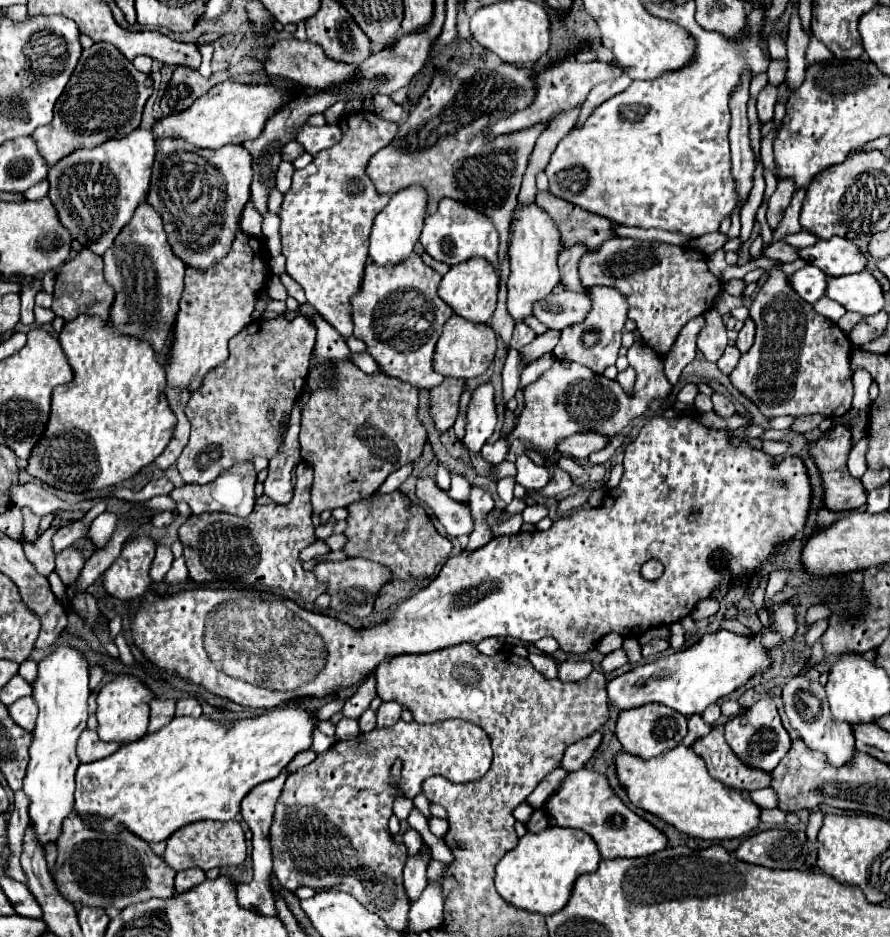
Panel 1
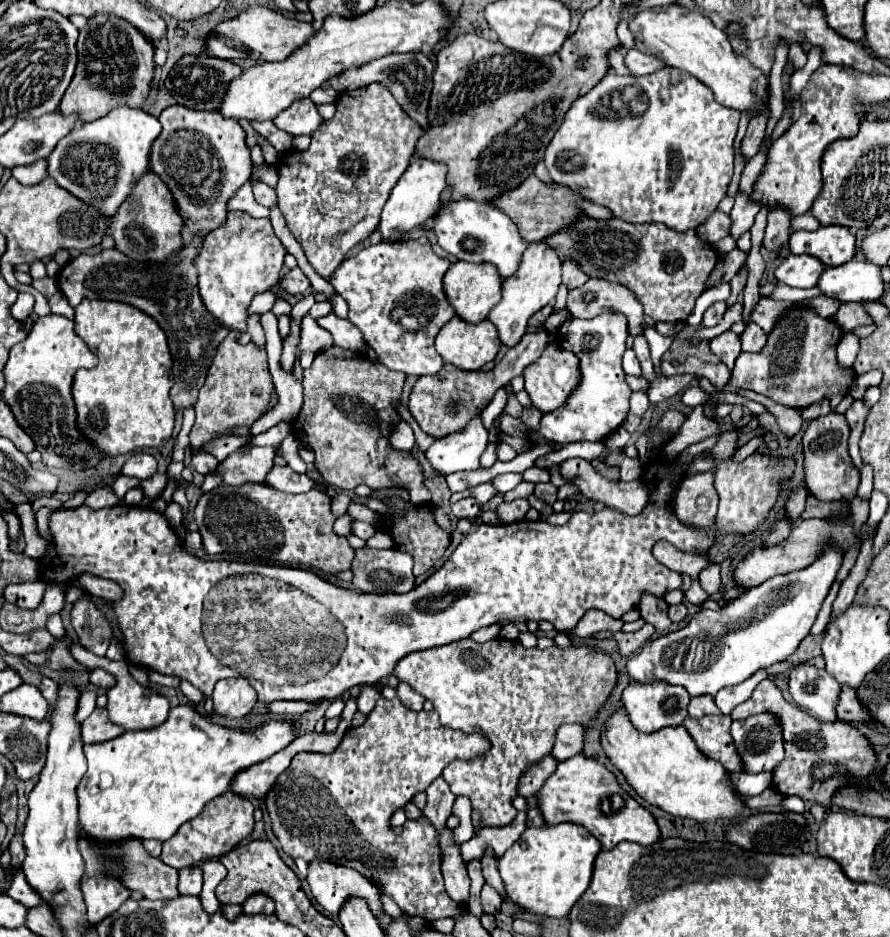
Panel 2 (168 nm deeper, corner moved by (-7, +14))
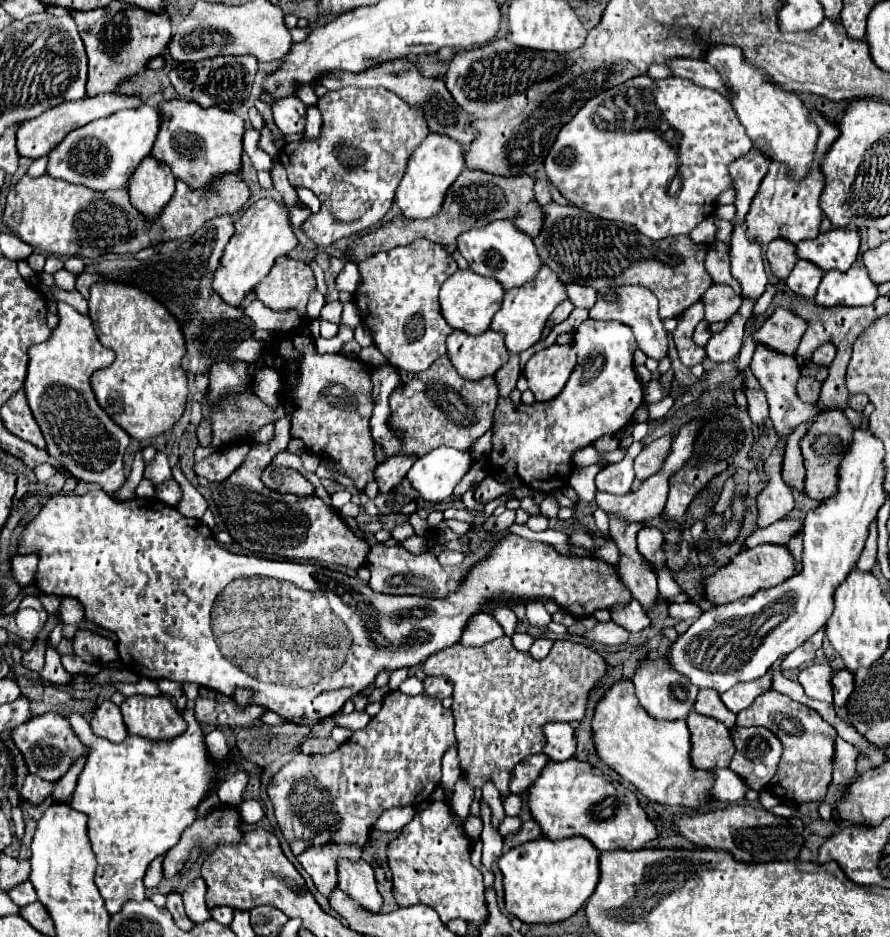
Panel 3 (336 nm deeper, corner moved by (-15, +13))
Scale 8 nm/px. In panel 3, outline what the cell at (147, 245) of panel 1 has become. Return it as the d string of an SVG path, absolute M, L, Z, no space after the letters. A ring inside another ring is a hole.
M153 156L143 158L129 182L131 204L147 218L155 220L175 192L175 176L165 162Z

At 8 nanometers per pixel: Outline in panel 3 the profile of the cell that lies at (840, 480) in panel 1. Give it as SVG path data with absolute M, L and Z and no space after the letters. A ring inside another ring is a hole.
M825 410L813 420L807 434L799 440L799 448L801 448L803 460L805 460L805 470L807 470L805 494L809 498L825 500L825 498L831 498L835 494L837 484L839 484L839 476L837 476L839 462L843 460L843 456L849 450L851 434L853 434L853 426L847 420L847 416L843 414L843 410Z

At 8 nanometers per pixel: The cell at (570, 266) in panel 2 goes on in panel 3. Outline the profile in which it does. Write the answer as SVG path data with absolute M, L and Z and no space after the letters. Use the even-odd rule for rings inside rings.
M569 284L567 294L569 294L569 300L575 304L575 308L591 308L597 300L597 290L591 286Z

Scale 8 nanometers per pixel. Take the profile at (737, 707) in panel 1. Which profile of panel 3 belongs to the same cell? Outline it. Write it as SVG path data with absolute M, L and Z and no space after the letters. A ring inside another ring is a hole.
M767 690L755 702L737 714L737 726L763 726L771 730L783 744L783 754L773 778L773 784L767 784L767 790L777 798L803 802L823 802L829 782L831 782L831 760L835 750L835 728L829 726L815 710L791 700L777 690Z

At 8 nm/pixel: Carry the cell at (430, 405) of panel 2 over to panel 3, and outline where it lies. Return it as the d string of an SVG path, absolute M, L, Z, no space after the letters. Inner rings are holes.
M447 356L439 358L425 372L415 374L409 384L395 388L389 396L389 428L403 438L399 454L419 458L439 446L469 450L475 440L491 428L497 396L499 390L493 376L471 382L457 374Z

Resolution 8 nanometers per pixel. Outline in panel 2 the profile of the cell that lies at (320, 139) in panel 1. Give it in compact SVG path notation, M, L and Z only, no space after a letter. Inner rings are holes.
M307 97L299 99L291 105L291 109L285 109L275 119L275 125L291 135L313 135L321 125L325 125L325 119L319 115L317 105Z

